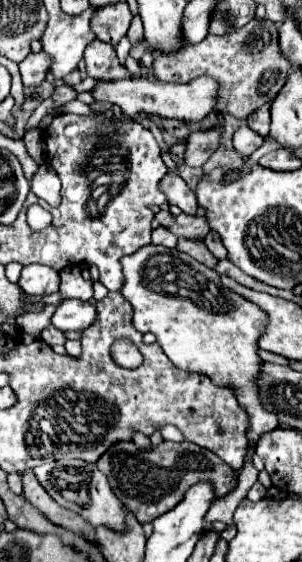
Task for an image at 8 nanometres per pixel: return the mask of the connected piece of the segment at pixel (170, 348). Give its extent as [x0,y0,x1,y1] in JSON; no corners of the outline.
[122,244,279,454]

